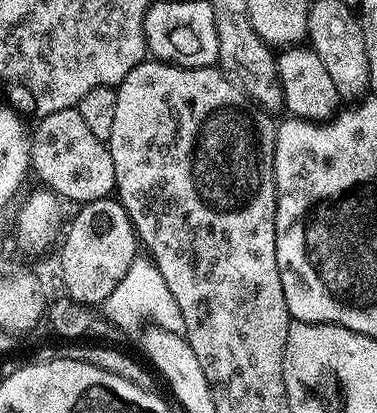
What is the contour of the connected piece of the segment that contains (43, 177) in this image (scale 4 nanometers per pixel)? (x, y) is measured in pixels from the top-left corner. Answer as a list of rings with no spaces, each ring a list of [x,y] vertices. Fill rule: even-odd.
[[[79,107],[54,110],[54,114],[49,116],[41,115],[39,119],[40,125],[37,128],[33,127],[30,132],[32,137],[32,162],[30,168],[34,176],[40,179],[39,183],[47,188],[49,192],[56,193],[65,201],[76,200],[77,205],[109,199],[116,190],[114,158],[110,158],[107,143],[94,138],[94,134],[87,129]]]

